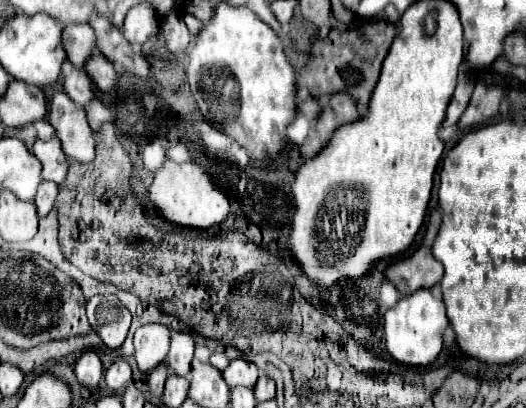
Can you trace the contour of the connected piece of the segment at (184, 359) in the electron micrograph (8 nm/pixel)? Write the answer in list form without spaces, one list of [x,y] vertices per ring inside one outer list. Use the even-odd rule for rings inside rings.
[[[173,333],[171,335],[171,349],[167,353],[165,365],[179,377],[189,375],[191,359],[193,359],[193,349],[195,349],[195,339],[189,333]]]

